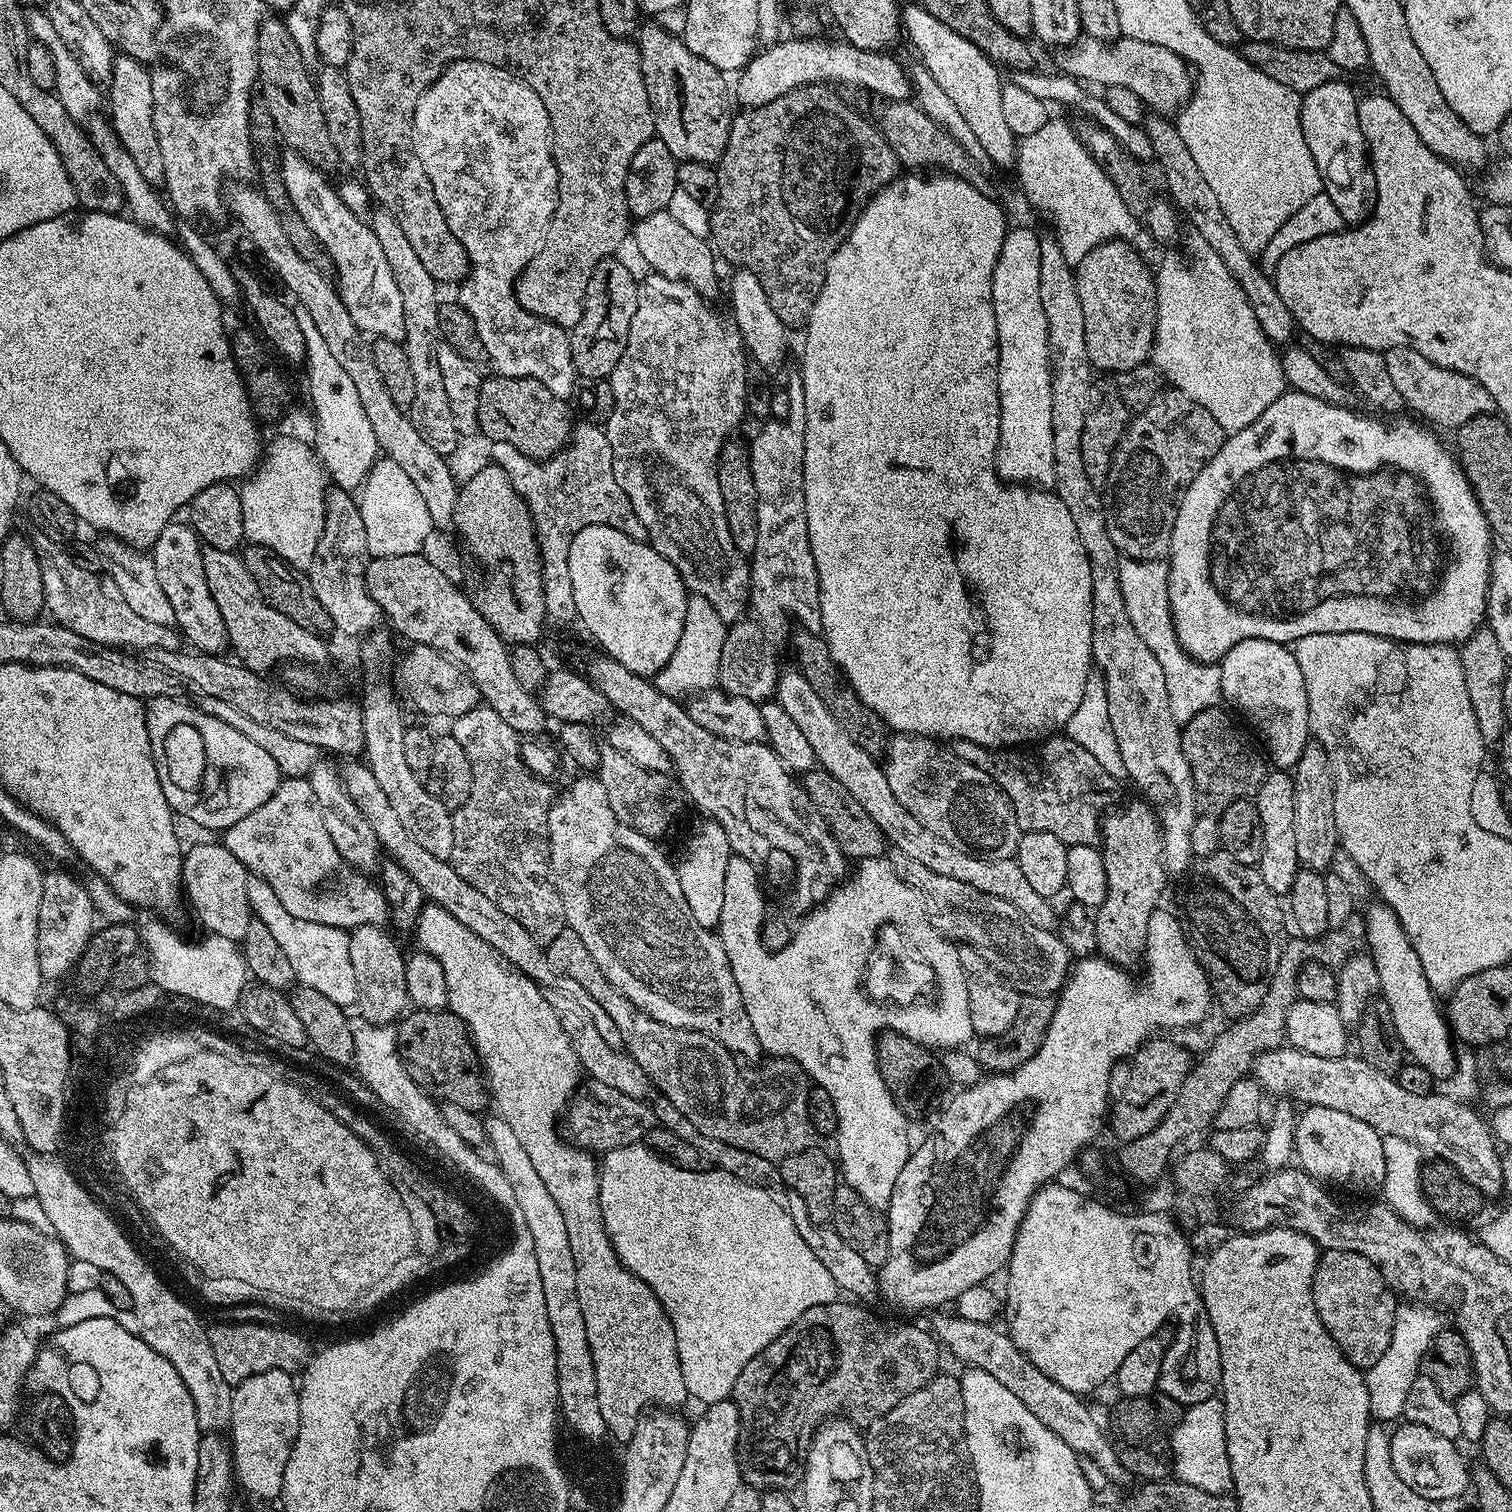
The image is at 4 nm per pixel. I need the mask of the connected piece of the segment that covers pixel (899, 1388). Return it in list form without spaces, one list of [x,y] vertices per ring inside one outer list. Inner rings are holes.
[[[837,1298],[828,1304],[810,1306],[810,1310],[802,1313],[778,1339],[770,1342],[770,1346],[766,1346],[757,1356],[750,1358],[750,1362],[746,1362],[742,1374],[738,1376],[738,1382],[734,1382],[730,1399],[740,1415],[738,1455],[740,1475],[745,1485],[749,1484],[752,1488],[760,1488],[759,1490],[792,1490],[795,1484],[797,1487],[803,1481],[804,1466],[808,1463],[808,1447],[812,1445],[812,1437],[816,1435],[816,1429],[821,1424],[837,1414],[844,1413],[857,1428],[867,1429],[868,1425],[873,1424],[878,1418],[890,1414],[890,1410],[894,1410],[894,1406],[898,1406],[898,1402],[902,1398],[910,1398],[910,1394],[914,1394],[914,1390],[922,1390],[922,1386],[930,1383],[941,1371],[940,1352],[942,1353],[942,1348],[931,1331],[923,1332],[920,1328],[879,1328],[872,1321],[871,1316],[864,1309],[859,1308],[862,1307],[859,1303],[849,1302],[850,1304],[847,1304],[843,1299]]]

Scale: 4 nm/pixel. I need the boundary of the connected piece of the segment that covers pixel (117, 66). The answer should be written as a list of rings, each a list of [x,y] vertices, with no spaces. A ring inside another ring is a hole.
[[[117,55],[110,81],[112,90],[106,94],[106,104],[112,107],[110,123],[118,134],[126,154],[134,158],[142,178],[154,186],[165,183],[168,174],[165,148],[158,146],[158,130],[154,130],[154,90],[152,89],[152,75],[141,61],[132,56]]]

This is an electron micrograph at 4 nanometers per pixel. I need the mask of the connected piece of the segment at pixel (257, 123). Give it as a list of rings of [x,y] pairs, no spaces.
[[[253,99],[250,116],[252,118],[252,146],[255,149],[254,164],[258,169],[258,176],[260,172],[260,181],[258,181],[260,191],[268,199],[270,206],[274,206],[274,210],[278,214],[278,222],[282,222],[282,230],[286,234],[286,238],[290,238],[290,246],[294,246],[294,250],[298,250],[298,254],[302,254],[302,258],[306,258],[306,262],[310,262],[310,266],[318,266],[318,270],[323,276],[331,277],[334,269],[332,259],[328,257],[328,251],[318,242],[318,238],[314,238],[310,226],[306,226],[306,222],[302,222],[302,214],[298,214],[298,210],[294,210],[294,202],[290,202],[290,194],[286,192],[286,182],[282,182],[282,170],[280,169],[282,141],[274,126],[274,118],[270,118],[270,110],[264,105],[263,99]]]

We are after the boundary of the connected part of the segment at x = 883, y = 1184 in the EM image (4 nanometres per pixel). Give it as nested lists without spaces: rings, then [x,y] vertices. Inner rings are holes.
[[[734,854],[726,866],[726,898],[722,898],[722,906],[724,909],[722,910],[718,935],[724,944],[726,954],[728,955],[728,961],[732,967],[732,973],[734,974],[734,982],[738,982],[738,990],[742,994],[742,1002],[744,1003],[746,1014],[750,1018],[750,1026],[754,1026],[754,1034],[758,1034],[758,1042],[760,1043],[761,1049],[763,1049],[767,1055],[769,1052],[772,1056],[781,1056],[784,1060],[793,1060],[794,1063],[800,1064],[801,1070],[799,1069],[799,1071],[803,1073],[805,1077],[808,1075],[809,1078],[813,1080],[811,1083],[815,1085],[815,1087],[836,1090],[832,1092],[834,1110],[836,1111],[834,1141],[836,1140],[836,1148],[840,1151],[840,1156],[838,1155],[838,1168],[842,1173],[843,1183],[851,1186],[852,1189],[854,1189],[854,1191],[871,1206],[871,1208],[884,1210],[887,1209],[888,1199],[892,1197],[892,1191],[898,1182],[898,1174],[902,1174],[902,1166],[906,1166],[906,1162],[910,1155],[910,1143],[908,1144],[908,1124],[910,1124],[910,1120],[909,1117],[905,1116],[904,1111],[902,1111],[894,1102],[894,1098],[890,1094],[890,1090],[886,1086],[886,1082],[880,1073],[880,1067],[876,1064],[876,1041],[878,1039],[878,1034],[887,1029],[889,1032],[900,1032],[906,1038],[916,1040],[926,1048],[931,1048],[933,1050],[956,1050],[961,1046],[966,1045],[964,1043],[966,1043],[968,1039],[973,1039],[974,1033],[972,1030],[972,1023],[970,1022],[970,1002],[968,1001],[968,995],[966,994],[966,978],[964,977],[964,971],[962,970],[960,954],[958,950],[950,950],[950,947],[946,948],[946,946],[940,946],[940,948],[930,948],[930,950],[928,950],[928,952],[932,952],[930,958],[934,958],[934,960],[930,960],[930,962],[932,962],[934,968],[938,970],[938,976],[940,976],[940,982],[942,982],[942,990],[944,990],[944,992],[942,992],[944,1006],[940,1006],[938,1010],[936,1010],[936,1008],[931,1008],[928,1012],[915,1012],[915,1014],[912,1015],[912,1022],[909,1022],[909,1015],[893,1012],[891,1013],[891,1016],[889,1016],[886,1009],[878,1008],[878,1006],[874,1006],[874,1004],[868,1004],[868,1002],[863,999],[863,996],[860,996],[859,979],[862,978],[863,965],[864,962],[866,962],[866,956],[872,952],[872,946],[876,946],[876,944],[874,944],[874,933],[878,930],[878,926],[884,926],[884,930],[898,928],[900,939],[902,939],[902,918],[908,918],[908,916],[918,918],[918,914],[923,914],[925,911],[924,905],[920,903],[916,891],[910,886],[906,886],[906,882],[902,882],[902,878],[898,878],[898,874],[892,869],[891,863],[889,863],[887,859],[881,858],[875,862],[860,862],[855,865],[855,868],[856,873],[854,873],[853,876],[851,873],[843,883],[833,888],[832,891],[828,893],[828,897],[825,898],[823,904],[816,905],[811,912],[807,913],[807,915],[801,919],[804,921],[797,926],[796,932],[794,928],[787,943],[780,946],[782,948],[778,949],[777,952],[771,956],[771,954],[764,949],[764,940],[760,937],[760,927],[764,924],[765,892],[765,889],[762,887],[761,873],[758,871],[757,865],[753,863],[753,861]],[[836,1088],[872,1088],[872,1096],[843,1096]]]

